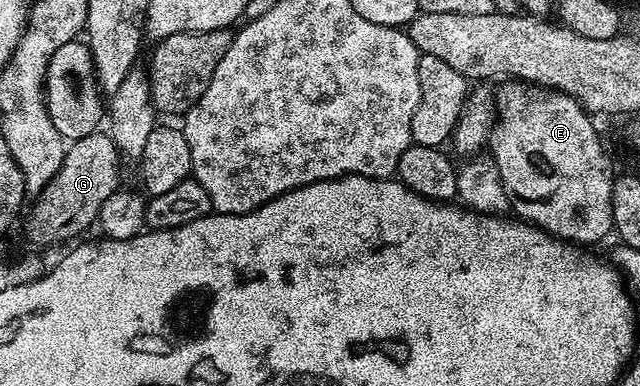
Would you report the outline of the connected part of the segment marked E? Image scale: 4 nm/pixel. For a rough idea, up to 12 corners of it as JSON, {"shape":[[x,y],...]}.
{"shape":[[525,83],[487,149],[512,212],[593,247],[615,176],[594,118]]}

